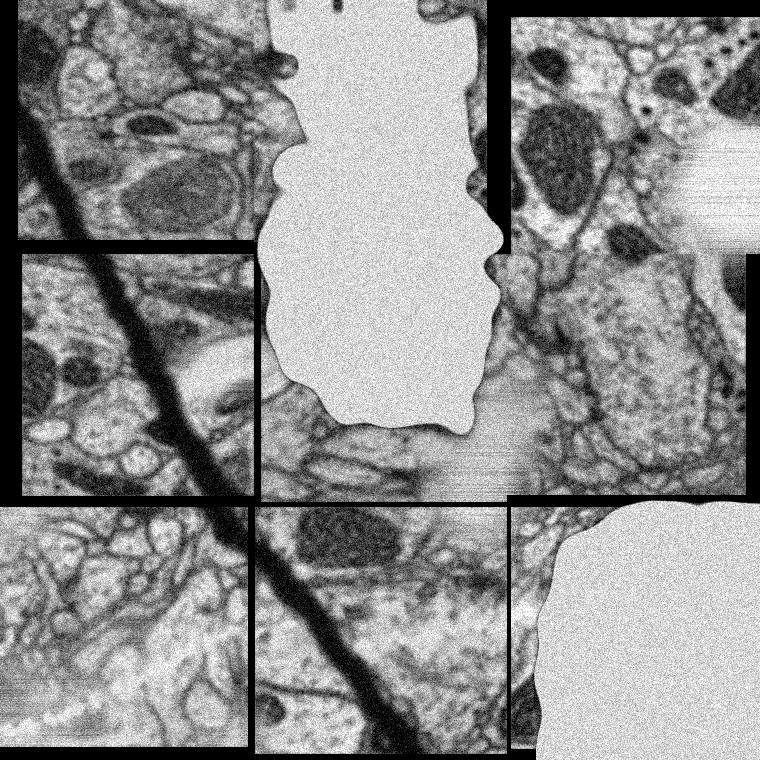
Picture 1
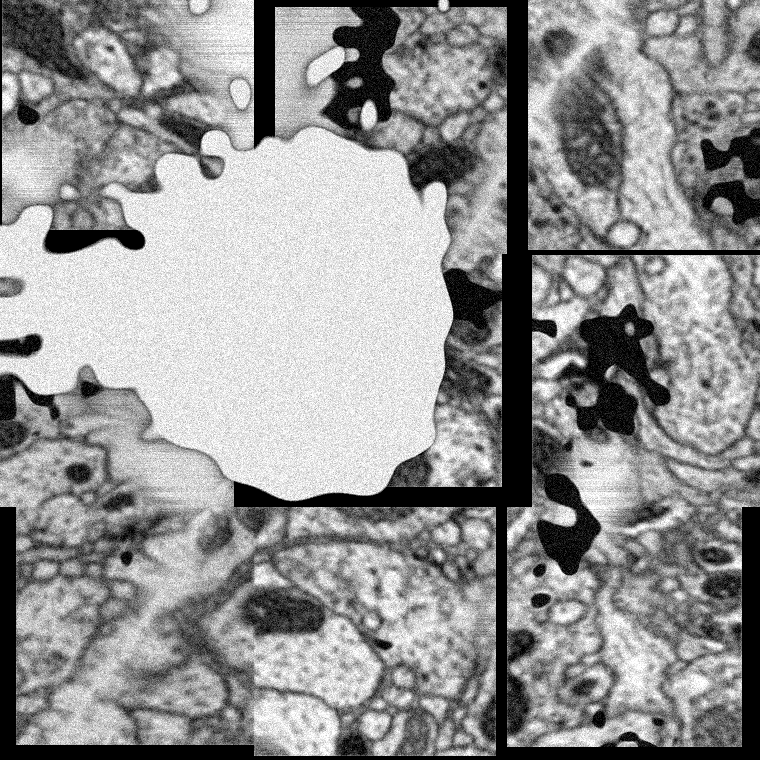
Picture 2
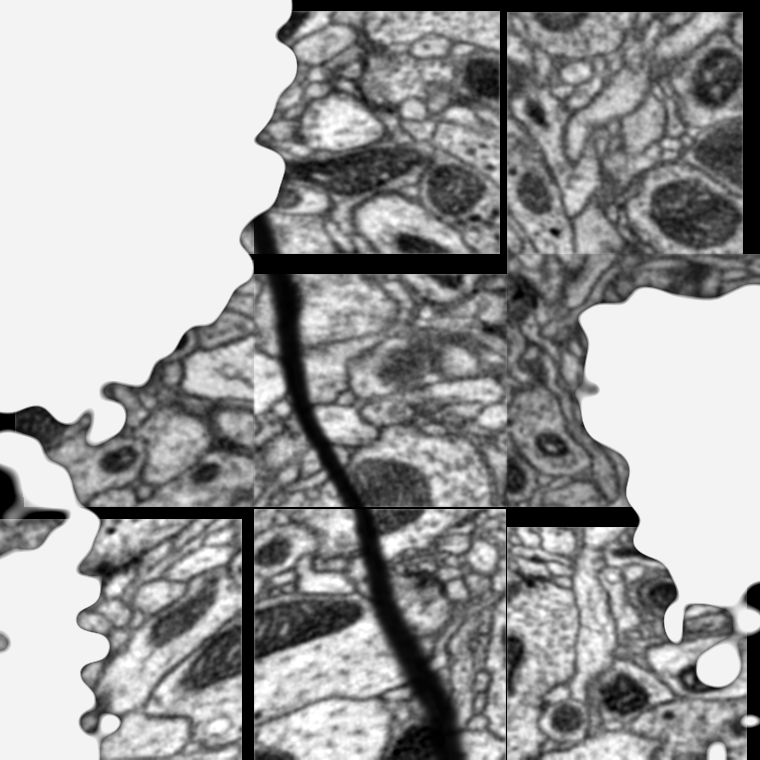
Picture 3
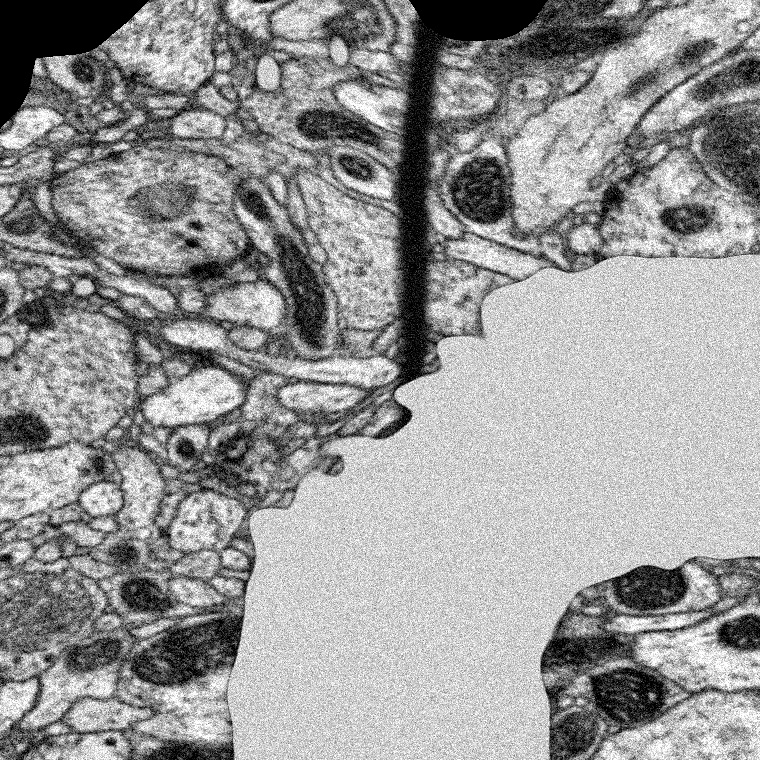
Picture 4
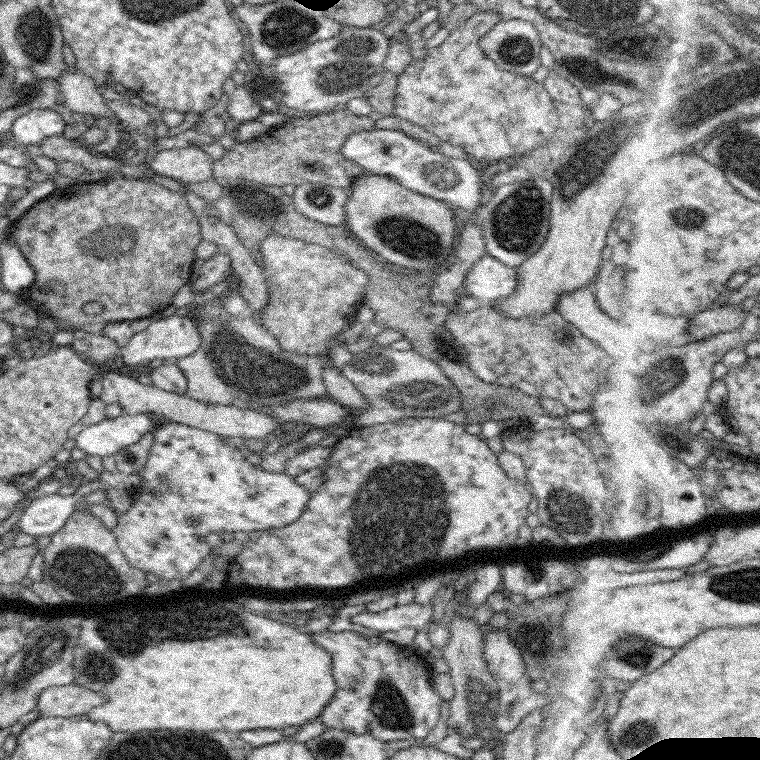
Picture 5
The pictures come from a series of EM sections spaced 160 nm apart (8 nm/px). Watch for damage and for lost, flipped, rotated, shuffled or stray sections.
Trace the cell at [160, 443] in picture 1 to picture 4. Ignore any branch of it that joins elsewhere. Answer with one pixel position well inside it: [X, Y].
[35, 482]

